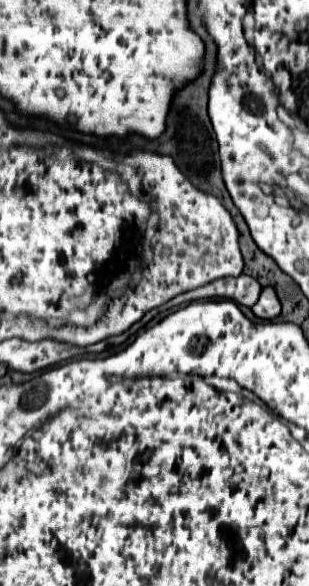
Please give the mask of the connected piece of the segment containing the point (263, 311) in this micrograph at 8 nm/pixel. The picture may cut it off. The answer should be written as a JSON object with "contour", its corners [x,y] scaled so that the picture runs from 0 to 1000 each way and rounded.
{"contour":[[[858,490],[845,497],[838,514],[819,520],[819,534],[838,544],[890,544],[909,534],[909,517],[903,517],[883,490]]]}

